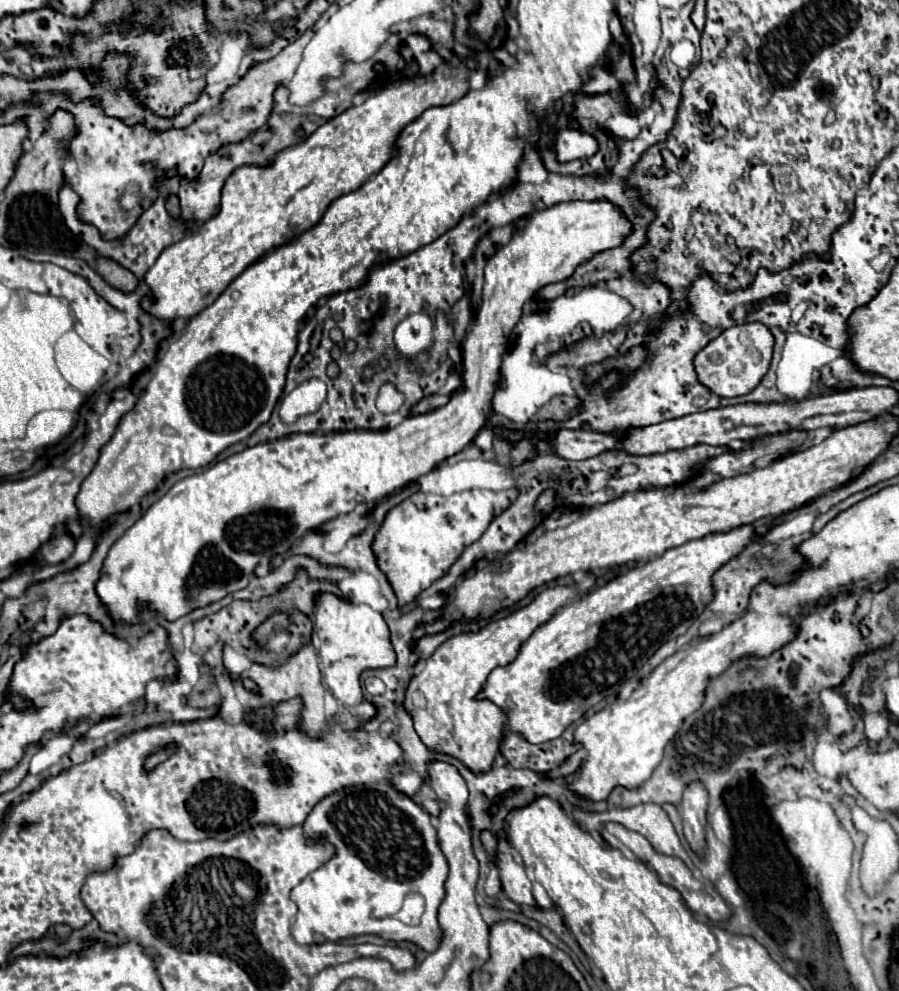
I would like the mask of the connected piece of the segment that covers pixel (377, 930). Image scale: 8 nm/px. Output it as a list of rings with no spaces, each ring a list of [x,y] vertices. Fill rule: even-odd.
[[[391,782],[349,786],[325,796],[307,816],[303,832],[309,844],[335,846],[335,856],[291,890],[291,900],[299,908],[295,924],[291,926],[291,936],[297,944],[313,944],[315,940],[337,942],[349,936],[377,934],[391,942],[413,942],[425,952],[437,950],[437,940],[441,940],[437,908],[445,896],[443,884],[447,876],[447,858],[439,848],[431,816],[415,800],[403,796]],[[409,890],[423,894],[425,908],[419,924],[405,924],[395,918],[395,914],[401,910],[403,896]]]

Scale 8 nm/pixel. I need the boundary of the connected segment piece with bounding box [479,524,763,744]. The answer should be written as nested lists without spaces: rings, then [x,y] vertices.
[[[745,524],[745,526],[731,528],[731,530],[727,530],[727,532],[707,534],[707,536],[703,536],[703,538],[699,538],[699,540],[691,540],[691,542],[687,542],[687,544],[683,544],[683,546],[669,548],[665,554],[657,556],[655,560],[649,560],[649,562],[643,564],[643,566],[637,566],[637,568],[633,568],[633,570],[629,570],[629,572],[625,572],[625,574],[615,576],[615,578],[609,580],[607,584],[589,590],[583,598],[579,598],[579,600],[567,604],[567,606],[561,608],[561,610],[559,610],[559,612],[557,612],[547,624],[543,624],[541,628],[537,628],[537,630],[533,632],[533,636],[521,646],[519,656],[517,656],[511,664],[495,668],[495,670],[489,674],[487,684],[485,684],[483,692],[479,694],[479,698],[489,698],[489,700],[493,700],[499,708],[503,708],[503,710],[507,712],[507,716],[509,716],[509,720],[507,720],[509,730],[511,730],[511,732],[519,732],[519,734],[521,734],[523,738],[527,738],[531,744],[541,744],[541,742],[547,742],[547,740],[553,740],[553,738],[561,736],[561,734],[565,732],[565,728],[567,728],[569,724],[573,724],[575,720],[583,718],[583,714],[585,714],[591,706],[595,706],[597,702],[601,702],[605,696],[615,694],[615,692],[619,690],[619,686],[623,684],[623,680],[633,678],[635,672],[637,672],[637,670],[639,670],[639,668],[641,668],[641,666],[643,666],[643,664],[645,664],[645,662],[657,652],[657,648],[659,648],[661,644],[665,644],[667,640],[673,640],[673,638],[677,638],[677,636],[681,636],[681,634],[687,632],[687,628],[697,620],[697,616],[707,608],[707,604],[709,604],[709,602],[713,600],[713,596],[715,596],[713,574],[715,574],[723,564],[727,564],[731,558],[739,556],[739,554],[741,554],[751,542],[755,542],[755,540],[761,536],[761,532],[763,532],[763,528],[759,530],[757,524]]]

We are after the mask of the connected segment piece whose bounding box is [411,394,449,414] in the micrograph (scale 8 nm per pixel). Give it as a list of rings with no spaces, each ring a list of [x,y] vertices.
[[[431,394],[427,398],[421,398],[413,408],[411,408],[411,414],[425,414],[425,412],[431,412],[439,406],[443,406],[449,398],[447,396],[441,396],[441,394]]]

